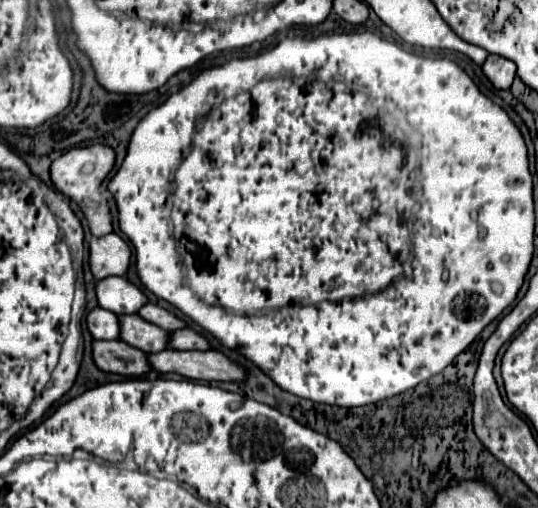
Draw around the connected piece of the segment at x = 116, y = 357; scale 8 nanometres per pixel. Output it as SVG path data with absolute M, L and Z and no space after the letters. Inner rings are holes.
M94 341L92 349L94 349L92 353L94 363L102 371L134 377L152 371L148 355L124 341Z

